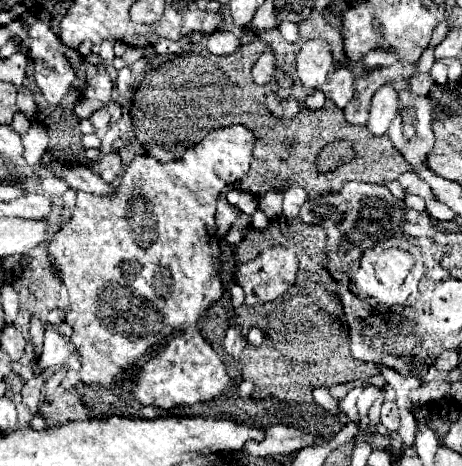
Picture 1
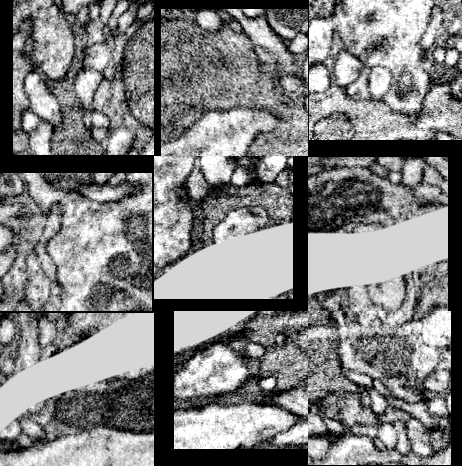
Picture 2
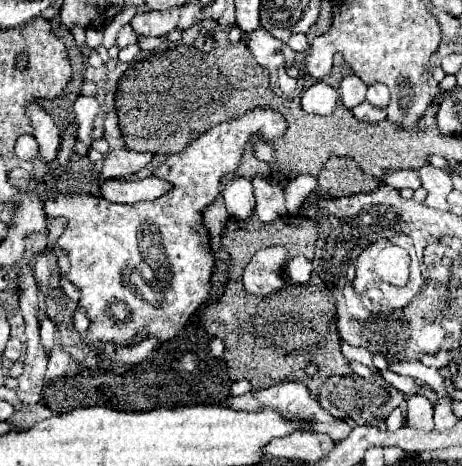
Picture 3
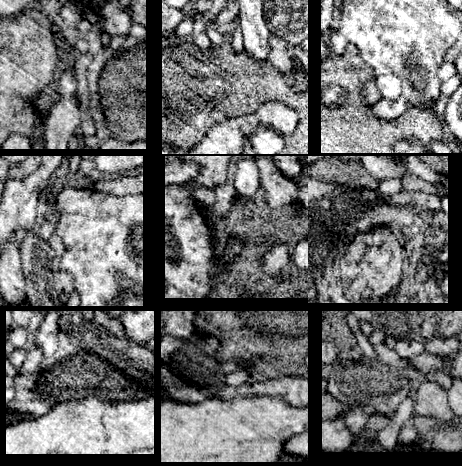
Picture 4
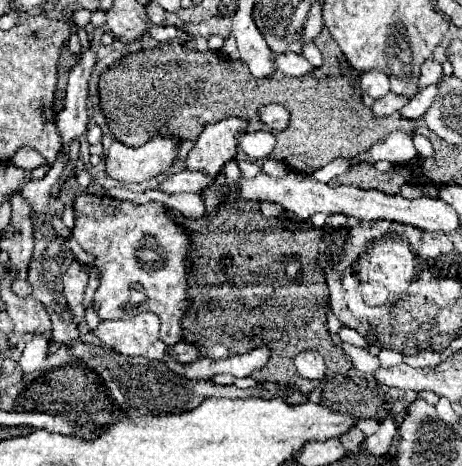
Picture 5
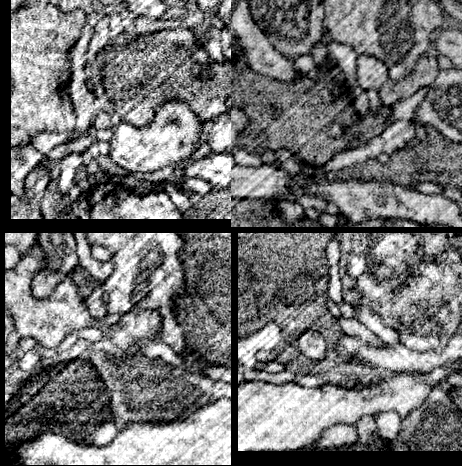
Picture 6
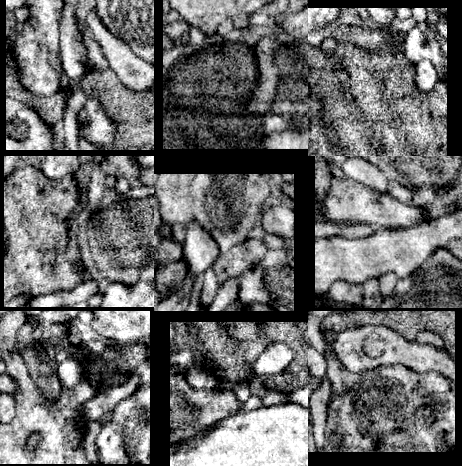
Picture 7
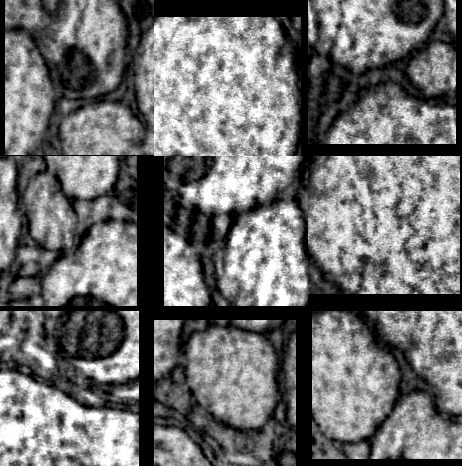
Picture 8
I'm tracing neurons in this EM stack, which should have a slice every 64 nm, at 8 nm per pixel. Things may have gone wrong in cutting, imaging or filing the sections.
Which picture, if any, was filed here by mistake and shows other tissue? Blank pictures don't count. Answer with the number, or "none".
8

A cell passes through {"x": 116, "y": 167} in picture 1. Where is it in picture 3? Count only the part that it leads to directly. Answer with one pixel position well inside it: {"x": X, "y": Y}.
{"x": 120, "y": 163}

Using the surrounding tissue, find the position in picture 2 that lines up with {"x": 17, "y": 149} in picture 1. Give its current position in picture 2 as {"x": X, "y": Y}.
{"x": 24, "y": 136}

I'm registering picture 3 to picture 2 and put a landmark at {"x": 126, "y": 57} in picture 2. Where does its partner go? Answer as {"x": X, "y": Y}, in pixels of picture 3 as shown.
{"x": 128, "y": 93}

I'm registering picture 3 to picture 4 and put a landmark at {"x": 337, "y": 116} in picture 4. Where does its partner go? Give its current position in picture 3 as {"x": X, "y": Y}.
{"x": 324, "y": 119}

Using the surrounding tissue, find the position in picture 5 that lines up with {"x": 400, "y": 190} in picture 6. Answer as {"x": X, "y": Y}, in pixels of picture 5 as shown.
{"x": 400, "y": 196}

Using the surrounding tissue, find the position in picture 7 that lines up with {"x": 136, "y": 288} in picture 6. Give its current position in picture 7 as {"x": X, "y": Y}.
{"x": 127, "y": 442}

